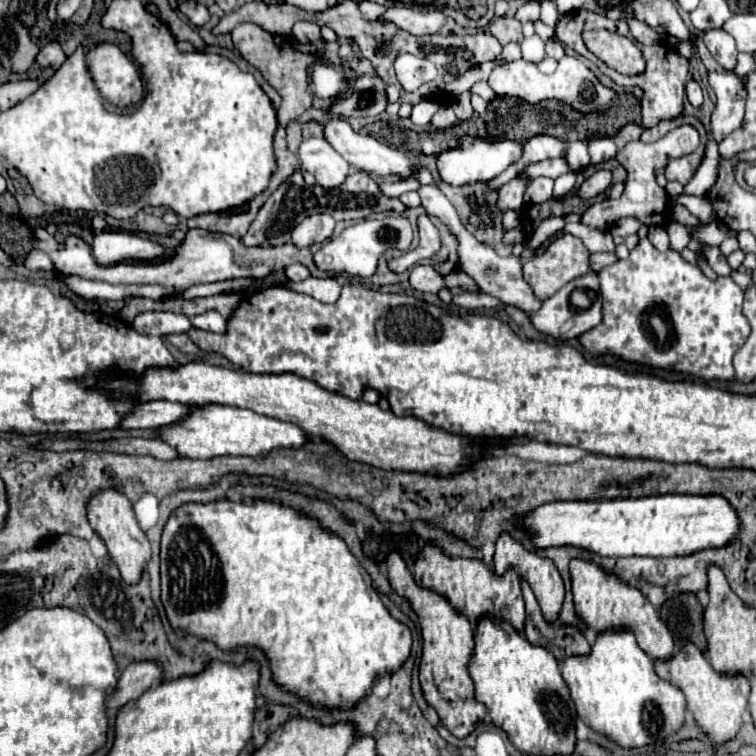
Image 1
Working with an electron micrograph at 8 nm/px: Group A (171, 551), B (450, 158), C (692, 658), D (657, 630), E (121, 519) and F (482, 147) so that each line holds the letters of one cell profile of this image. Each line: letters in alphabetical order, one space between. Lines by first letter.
A
B F
C
D
E

